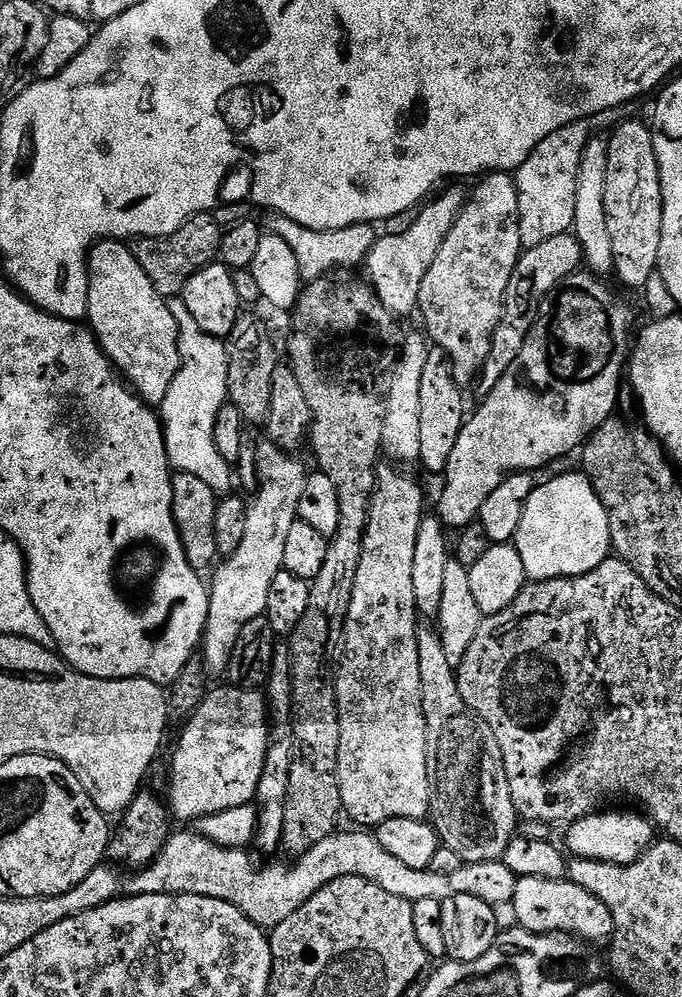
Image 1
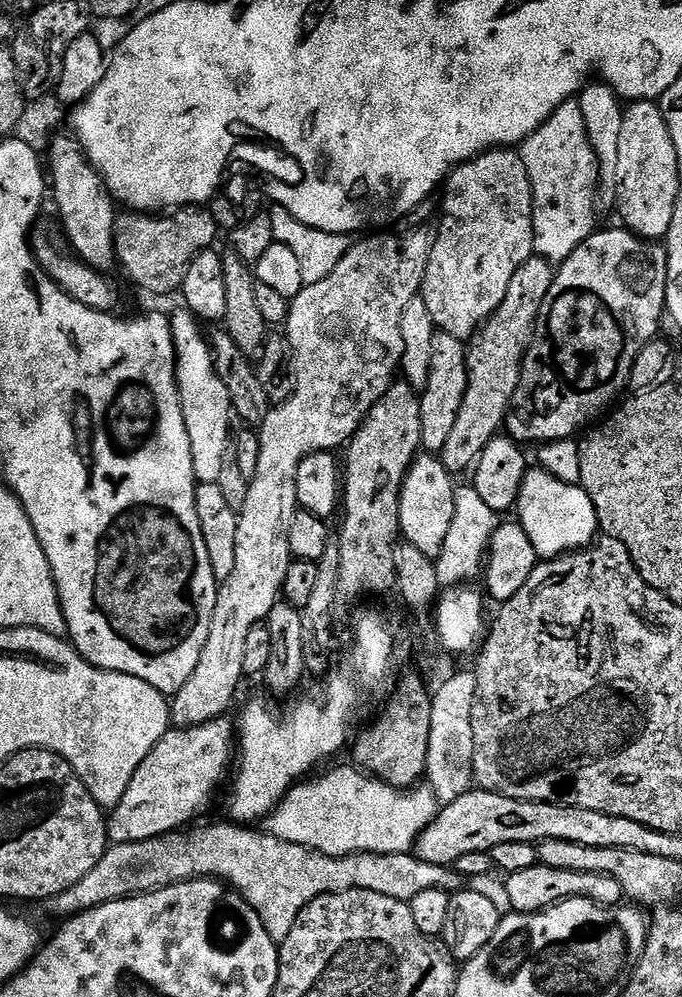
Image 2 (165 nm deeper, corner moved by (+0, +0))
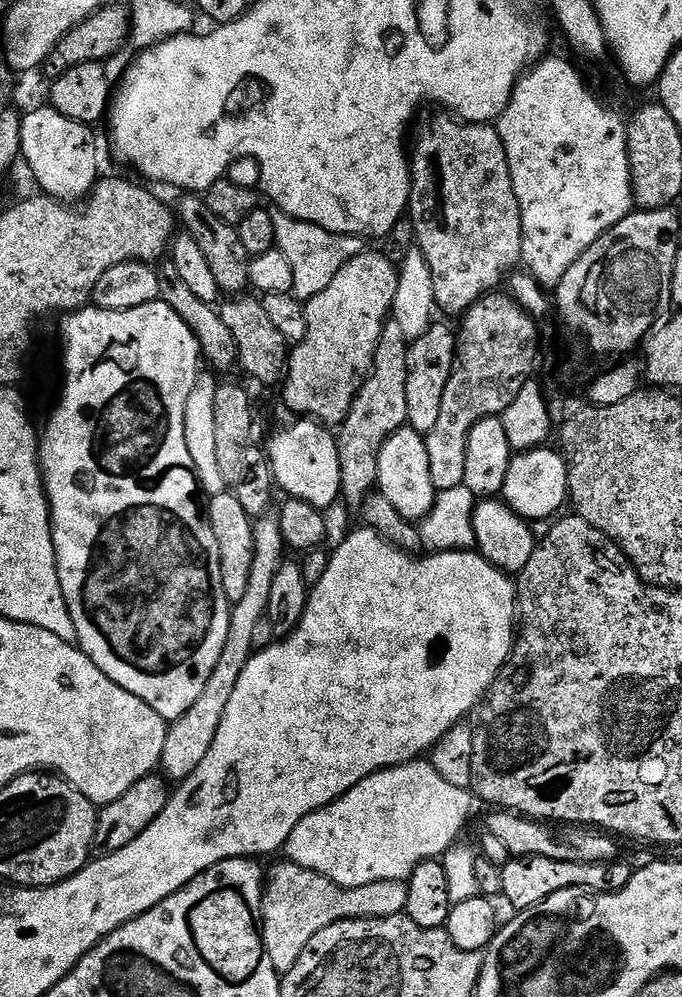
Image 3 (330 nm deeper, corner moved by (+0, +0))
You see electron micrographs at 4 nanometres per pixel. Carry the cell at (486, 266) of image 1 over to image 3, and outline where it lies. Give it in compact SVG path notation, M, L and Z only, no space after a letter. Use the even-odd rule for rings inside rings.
M443 115L433 118L428 133L416 144L410 173L412 197L408 200L408 212L416 223L415 243L430 266L430 278L434 278L436 307L441 313L449 312L459 317L473 304L499 289L500 279L504 275L507 277L521 263L522 218L498 130L491 123L470 124L455 115Z

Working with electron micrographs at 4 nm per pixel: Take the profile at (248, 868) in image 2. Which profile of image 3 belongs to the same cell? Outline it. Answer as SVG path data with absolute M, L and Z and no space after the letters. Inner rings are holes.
M291 862L276 864L266 876L264 905L260 911L264 949L270 954L277 972L289 972L298 962L302 950L318 934L334 922L373 920L401 915L408 906L408 885L403 880L370 882L370 886L343 888L314 870L306 870Z

